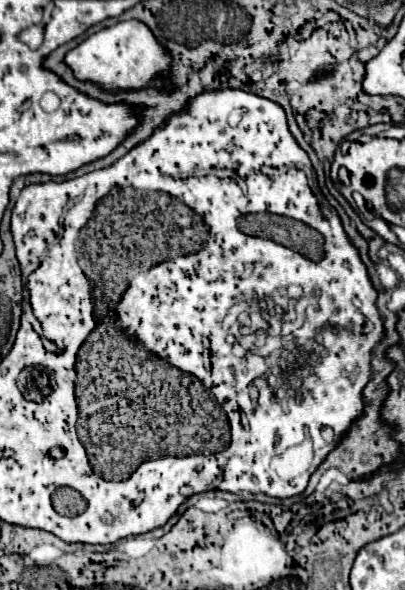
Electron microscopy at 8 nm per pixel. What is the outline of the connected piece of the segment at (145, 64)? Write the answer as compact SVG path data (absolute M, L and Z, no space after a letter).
M126 20L110 28L104 28L86 38L66 56L66 64L74 70L74 76L78 80L96 82L106 90L138 90L144 86L158 86L158 88L170 86L168 78L152 78L160 70L168 72L170 62L172 58L168 50L154 38L150 28L140 20Z

